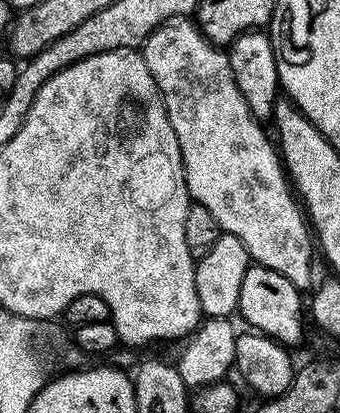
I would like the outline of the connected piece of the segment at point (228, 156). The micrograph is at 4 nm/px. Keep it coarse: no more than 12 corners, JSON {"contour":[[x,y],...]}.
{"contour":[[191,19],[141,47],[192,202],[310,290],[309,221],[226,52]]}

